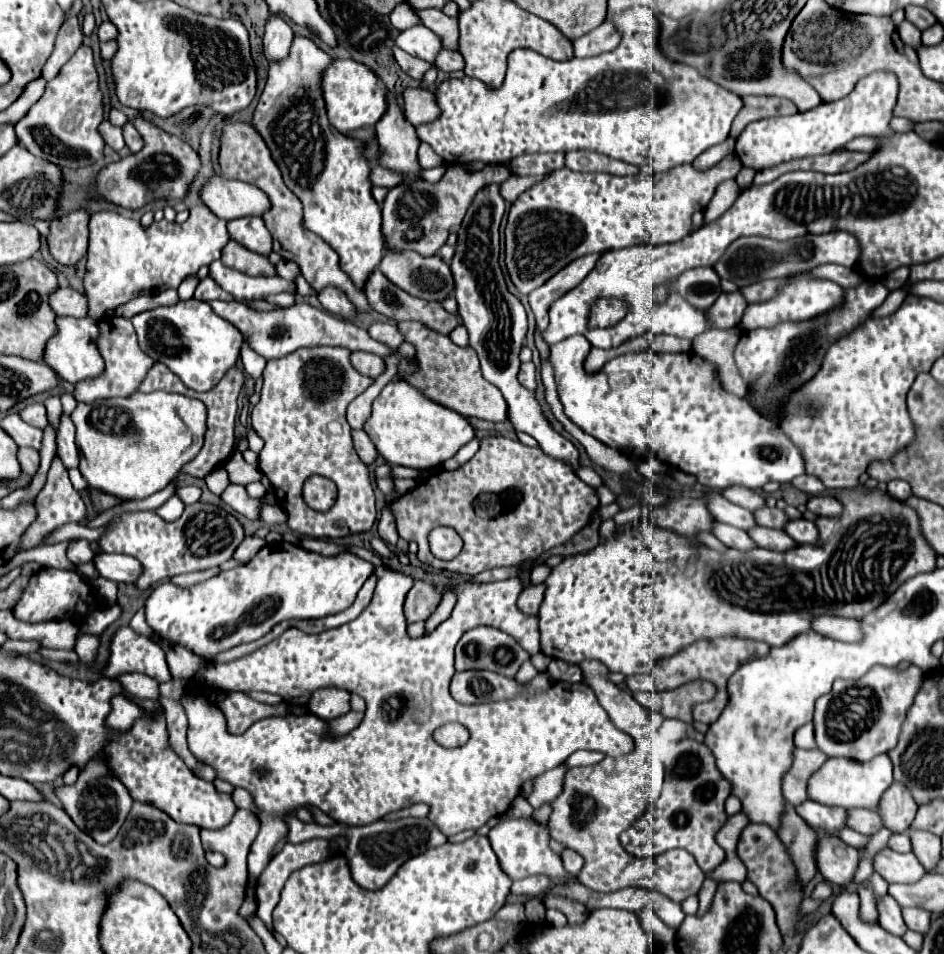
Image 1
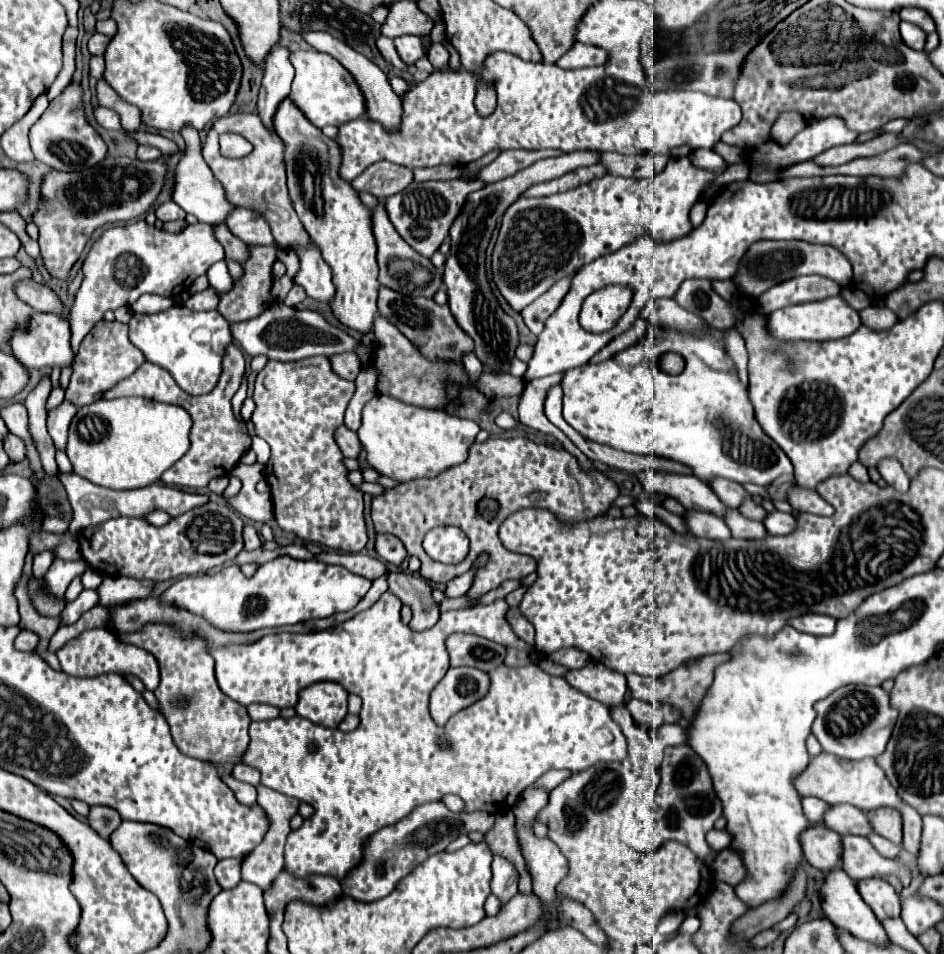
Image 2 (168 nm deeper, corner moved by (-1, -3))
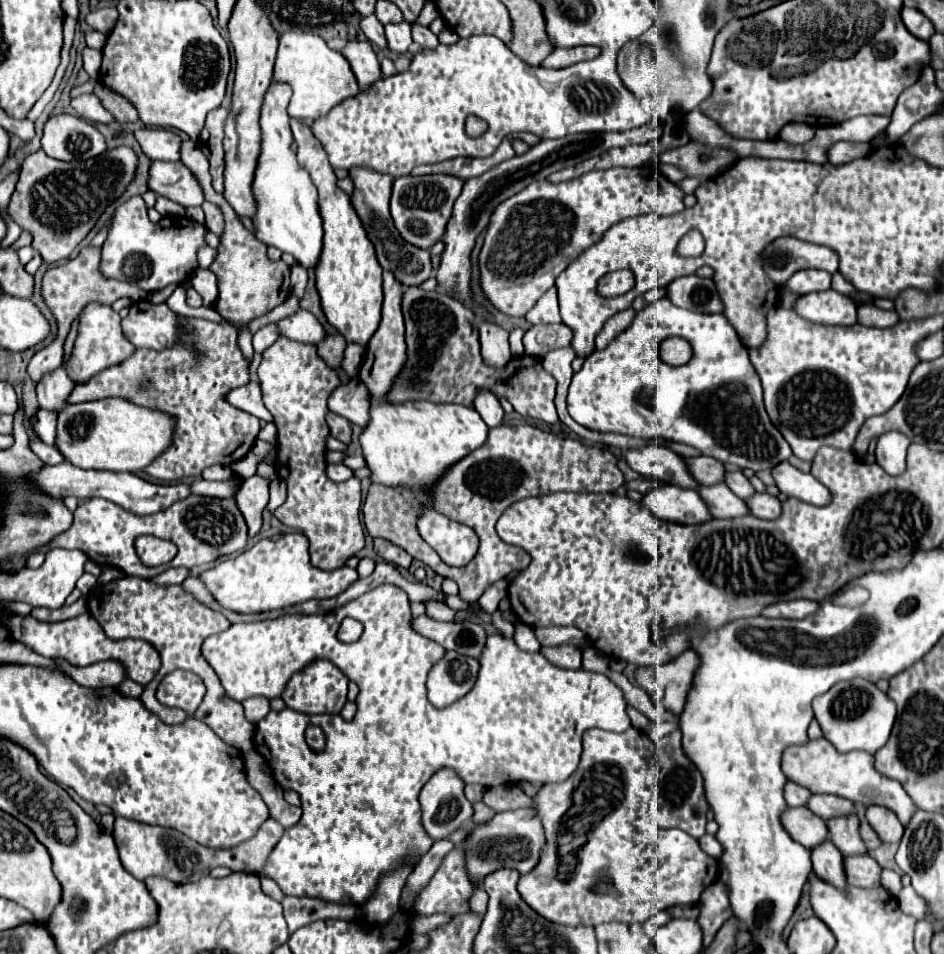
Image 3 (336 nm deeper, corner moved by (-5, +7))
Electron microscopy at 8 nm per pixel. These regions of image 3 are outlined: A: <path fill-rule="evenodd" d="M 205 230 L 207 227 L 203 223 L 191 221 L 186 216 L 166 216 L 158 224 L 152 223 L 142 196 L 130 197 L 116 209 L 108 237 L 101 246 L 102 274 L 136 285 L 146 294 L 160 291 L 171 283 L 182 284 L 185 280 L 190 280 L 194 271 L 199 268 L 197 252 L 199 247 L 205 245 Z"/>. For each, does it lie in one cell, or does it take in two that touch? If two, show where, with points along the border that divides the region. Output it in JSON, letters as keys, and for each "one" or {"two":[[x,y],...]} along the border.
{"A":"one"}

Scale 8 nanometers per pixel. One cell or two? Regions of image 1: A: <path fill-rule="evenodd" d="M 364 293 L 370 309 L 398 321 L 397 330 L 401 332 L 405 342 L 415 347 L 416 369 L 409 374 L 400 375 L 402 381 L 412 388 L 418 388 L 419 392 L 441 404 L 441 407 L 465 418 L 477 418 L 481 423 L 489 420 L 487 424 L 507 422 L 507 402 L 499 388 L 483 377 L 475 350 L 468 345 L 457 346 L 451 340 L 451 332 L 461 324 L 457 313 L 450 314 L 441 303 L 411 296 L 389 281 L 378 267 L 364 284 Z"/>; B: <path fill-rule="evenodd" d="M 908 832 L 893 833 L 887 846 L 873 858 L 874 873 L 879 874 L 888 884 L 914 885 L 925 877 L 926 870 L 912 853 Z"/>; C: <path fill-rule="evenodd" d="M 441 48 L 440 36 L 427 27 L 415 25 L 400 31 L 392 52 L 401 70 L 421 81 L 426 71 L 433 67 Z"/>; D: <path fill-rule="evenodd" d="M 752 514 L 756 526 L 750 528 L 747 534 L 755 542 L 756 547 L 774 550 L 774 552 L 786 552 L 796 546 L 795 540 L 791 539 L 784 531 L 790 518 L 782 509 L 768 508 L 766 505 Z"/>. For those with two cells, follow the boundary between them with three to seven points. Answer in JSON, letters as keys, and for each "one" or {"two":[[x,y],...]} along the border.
{"A":{"two":[[398,321],[408,319],[420,321],[430,329],[449,336]]},"B":{"two":[[885,847],[900,852],[911,852]]},"C":{"two":[[395,45],[411,55],[428,61],[432,65]]},"D":{"two":[[756,525],[770,527],[783,529]]}}

